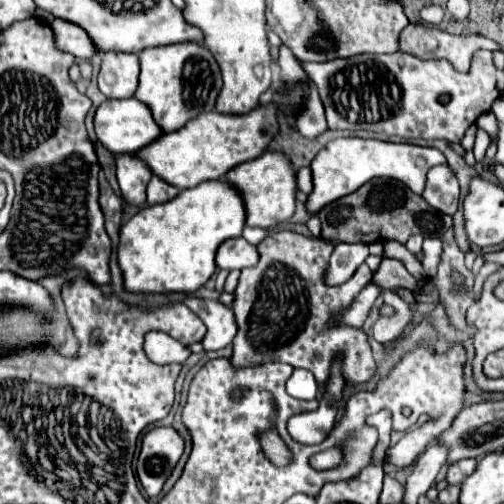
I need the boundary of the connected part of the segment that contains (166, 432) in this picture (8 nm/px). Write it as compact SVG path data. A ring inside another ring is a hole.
M173 427L151 429L143 435L137 461L137 477L149 497L159 495L183 453L183 439Z

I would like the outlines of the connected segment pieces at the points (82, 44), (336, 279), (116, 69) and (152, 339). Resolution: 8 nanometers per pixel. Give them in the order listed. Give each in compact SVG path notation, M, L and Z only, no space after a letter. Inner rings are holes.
M53 19L51 27L57 37L59 49L67 49L67 53L79 59L91 59L93 55L97 55L97 45L89 39L87 31L81 29L79 25L63 19Z
M337 243L329 261L331 263L327 275L329 285L337 285L349 279L355 273L355 269L365 261L367 255L369 255L369 247L365 243L355 243L355 245Z
M107 51L99 71L99 89L109 99L133 97L139 77L139 59L133 53Z
M151 331L145 335L145 353L157 365L165 363L183 365L187 359L187 347L161 331Z

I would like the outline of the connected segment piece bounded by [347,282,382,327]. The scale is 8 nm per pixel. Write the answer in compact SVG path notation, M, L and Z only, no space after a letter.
M370 282L365 286L361 293L355 298L347 313L347 323L349 325L355 325L355 327L361 327L367 313L373 307L376 299L382 294L381 289L375 285L375 283Z

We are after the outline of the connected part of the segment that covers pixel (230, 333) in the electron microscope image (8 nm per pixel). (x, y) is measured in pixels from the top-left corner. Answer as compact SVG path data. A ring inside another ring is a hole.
M189 297L183 301L193 313L199 315L199 319L207 325L207 333L203 337L203 347L205 351L215 351L227 347L235 333L237 333L237 323L231 307L221 305L219 301L211 299L195 299Z

